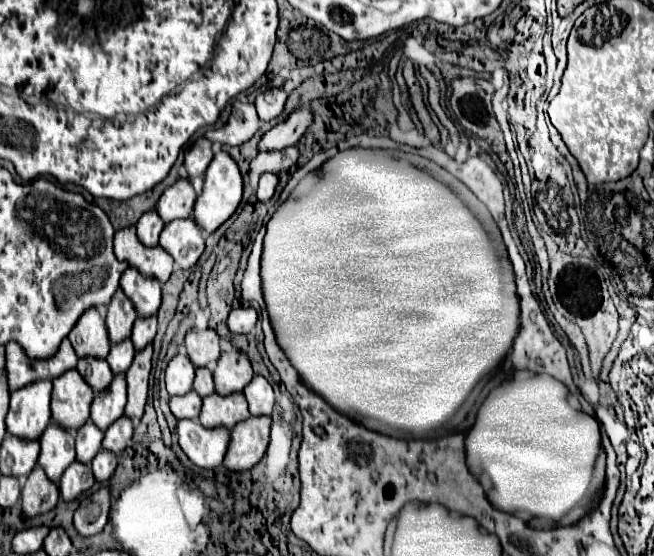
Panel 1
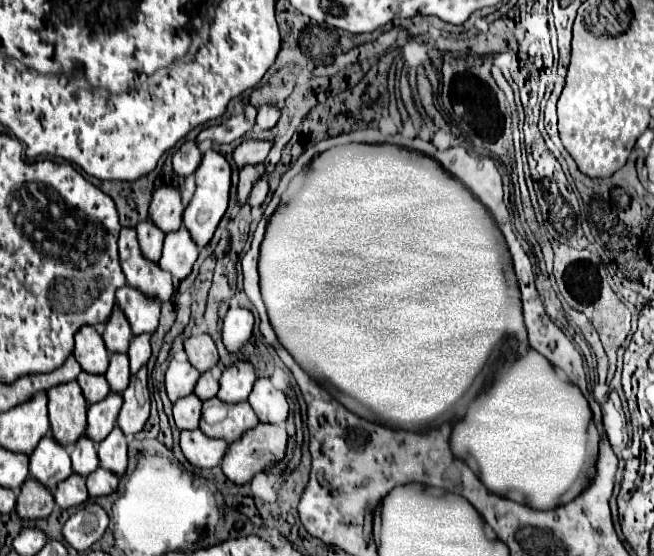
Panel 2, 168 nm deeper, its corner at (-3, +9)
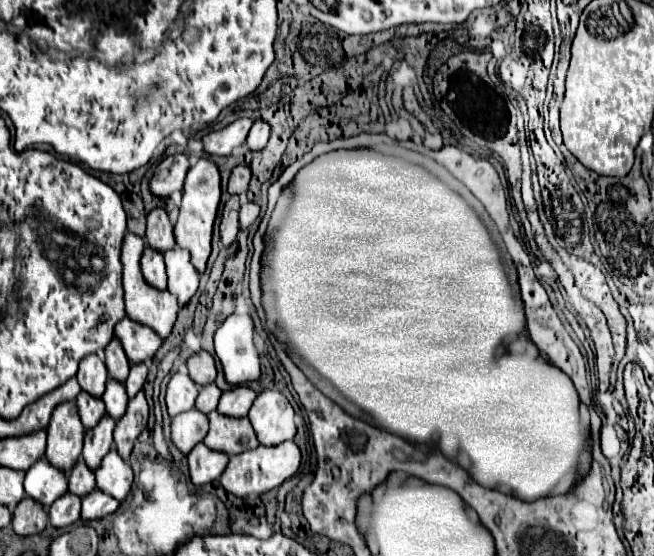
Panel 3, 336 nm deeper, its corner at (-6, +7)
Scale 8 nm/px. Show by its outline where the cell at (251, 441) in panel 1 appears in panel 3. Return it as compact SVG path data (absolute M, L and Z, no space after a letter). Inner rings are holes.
M292 440L282 442L276 448L258 446L256 450L248 450L238 456L230 456L226 470L220 476L220 484L224 486L226 492L230 492L238 498L244 498L248 494L264 494L272 488L278 488L284 480L294 476L298 468L300 468L300 450Z

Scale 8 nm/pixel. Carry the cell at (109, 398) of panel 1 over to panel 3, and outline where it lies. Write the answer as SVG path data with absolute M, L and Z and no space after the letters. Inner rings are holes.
M104 416L96 428L88 430L84 434L84 450L82 458L90 470L96 470L102 462L102 458L112 450L112 432L116 422L110 416Z

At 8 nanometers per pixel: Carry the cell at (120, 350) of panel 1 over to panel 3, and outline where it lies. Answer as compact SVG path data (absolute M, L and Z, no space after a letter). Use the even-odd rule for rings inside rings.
M108 380L106 384L106 392L102 394L102 402L106 406L106 414L110 418L122 418L124 410L126 410L126 402L128 402L128 396L126 396L126 388L124 384L120 382L114 382L114 380Z

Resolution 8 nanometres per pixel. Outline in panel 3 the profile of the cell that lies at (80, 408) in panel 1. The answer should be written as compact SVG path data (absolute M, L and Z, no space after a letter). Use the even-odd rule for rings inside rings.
M76 402L60 404L54 410L46 432L48 432L48 448L46 448L48 462L58 470L68 472L80 458L84 438L84 428L78 418Z

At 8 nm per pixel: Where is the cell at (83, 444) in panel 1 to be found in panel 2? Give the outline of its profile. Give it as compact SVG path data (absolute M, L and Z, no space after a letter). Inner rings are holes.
M83 434L71 448L71 460L73 460L73 472L81 476L89 476L99 466L95 442Z

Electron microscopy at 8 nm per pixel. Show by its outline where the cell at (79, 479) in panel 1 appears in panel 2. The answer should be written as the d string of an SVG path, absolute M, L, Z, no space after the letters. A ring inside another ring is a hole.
M69 476L67 480L63 480L63 484L59 484L59 488L55 488L53 492L57 506L61 508L71 508L77 504L83 504L87 500L87 486L85 486L85 478L83 476Z

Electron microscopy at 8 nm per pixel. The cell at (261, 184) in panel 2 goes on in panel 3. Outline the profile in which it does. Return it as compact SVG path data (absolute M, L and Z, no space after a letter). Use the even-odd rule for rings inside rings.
M244 200L240 204L240 230L246 230L260 214L260 206L250 202L250 200Z

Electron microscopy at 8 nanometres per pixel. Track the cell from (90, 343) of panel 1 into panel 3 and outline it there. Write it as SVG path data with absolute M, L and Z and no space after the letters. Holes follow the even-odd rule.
M96 354L86 356L80 362L76 380L82 390L86 390L94 398L100 398L104 394L104 386L108 380L108 370L106 370L104 362L100 360L100 356L96 356Z

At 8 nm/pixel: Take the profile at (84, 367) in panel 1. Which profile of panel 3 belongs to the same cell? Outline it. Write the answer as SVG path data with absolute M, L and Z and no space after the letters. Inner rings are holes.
M80 392L76 398L76 404L78 404L78 414L80 414L84 430L94 428L98 424L98 418L104 416L104 404L100 398L94 398L86 392Z

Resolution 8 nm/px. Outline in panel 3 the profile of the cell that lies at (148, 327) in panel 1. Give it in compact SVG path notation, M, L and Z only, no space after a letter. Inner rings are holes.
M138 364L138 366L132 366L130 368L130 374L128 374L128 380L126 380L126 392L128 392L128 398L134 398L134 394L138 394L142 390L142 384L146 380L146 374L148 374L148 368L144 364Z

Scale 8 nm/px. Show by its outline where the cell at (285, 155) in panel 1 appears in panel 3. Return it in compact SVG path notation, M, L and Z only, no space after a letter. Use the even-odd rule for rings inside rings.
M230 196L230 200L224 204L224 212L222 212L222 220L220 220L220 246L222 248L230 248L230 244L236 240L238 208L240 208L238 196Z

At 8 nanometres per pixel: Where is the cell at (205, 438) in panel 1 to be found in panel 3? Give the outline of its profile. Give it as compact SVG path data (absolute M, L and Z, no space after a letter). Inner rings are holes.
M198 444L192 448L188 456L188 466L190 466L190 480L194 486L202 486L208 482L214 482L226 468L228 456L222 452L214 452L206 448L204 444Z

